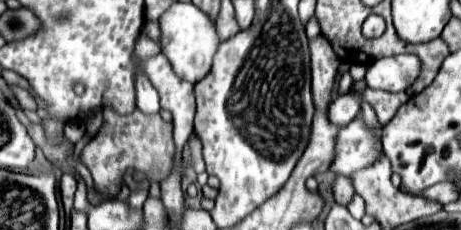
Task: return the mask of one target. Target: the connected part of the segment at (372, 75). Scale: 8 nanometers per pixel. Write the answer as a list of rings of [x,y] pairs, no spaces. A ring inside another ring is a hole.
[[[415,55],[377,59],[367,67],[365,85],[383,91],[405,91],[419,75],[421,61]]]

